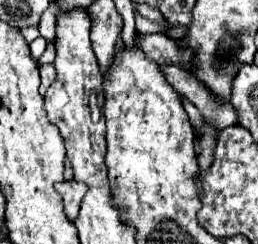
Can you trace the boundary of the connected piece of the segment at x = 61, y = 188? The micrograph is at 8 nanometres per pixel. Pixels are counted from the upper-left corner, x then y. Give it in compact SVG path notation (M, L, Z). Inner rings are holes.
M72 180L72 182L62 182L62 184L56 184L56 190L58 194L62 196L62 202L64 202L64 212L68 216L70 222L76 220L78 212L80 212L80 204L82 204L82 198L86 194L86 186Z

